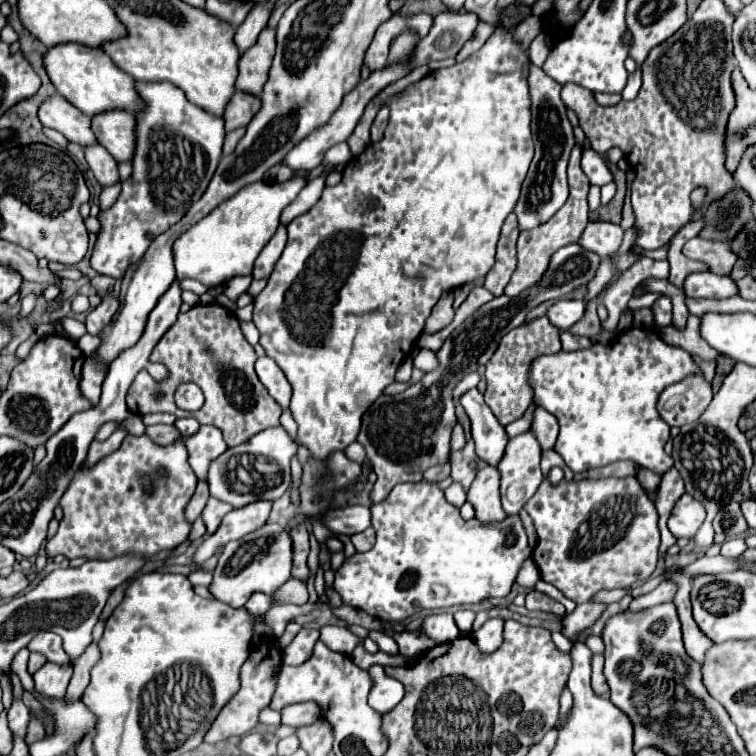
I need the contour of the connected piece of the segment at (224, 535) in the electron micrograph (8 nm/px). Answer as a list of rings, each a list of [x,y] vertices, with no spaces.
[[[257,501],[257,503],[249,503],[245,507],[239,507],[239,509],[233,509],[231,513],[227,513],[225,519],[221,521],[219,529],[199,545],[199,549],[195,553],[195,563],[205,563],[209,557],[213,557],[217,553],[217,549],[221,545],[227,545],[229,541],[241,539],[247,533],[263,527],[265,521],[269,519],[271,507],[273,507],[271,501]]]

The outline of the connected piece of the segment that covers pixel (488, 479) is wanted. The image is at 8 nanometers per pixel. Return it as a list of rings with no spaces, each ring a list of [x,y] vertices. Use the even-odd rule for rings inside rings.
[[[487,465],[477,471],[477,477],[467,491],[467,501],[475,509],[475,519],[483,525],[499,523],[507,517],[499,501],[499,479],[501,475],[497,475],[497,469]]]

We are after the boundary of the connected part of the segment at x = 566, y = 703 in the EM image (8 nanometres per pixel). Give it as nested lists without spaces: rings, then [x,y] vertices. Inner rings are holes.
[[[565,689],[565,691],[563,691],[563,697],[561,697],[561,711],[559,711],[559,719],[557,719],[557,723],[555,723],[555,729],[561,727],[561,721],[563,721],[565,715],[569,713],[571,705],[573,705],[573,697],[571,697],[569,689]]]

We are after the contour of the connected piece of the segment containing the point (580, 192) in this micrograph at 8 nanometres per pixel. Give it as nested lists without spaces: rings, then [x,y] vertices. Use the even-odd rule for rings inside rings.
[[[575,147],[571,153],[571,159],[569,159],[569,199],[567,199],[567,203],[553,215],[553,219],[543,223],[543,227],[535,227],[533,231],[523,231],[519,235],[519,239],[517,239],[517,269],[513,271],[511,281],[505,287],[505,295],[513,297],[513,295],[521,293],[525,287],[531,287],[533,283],[537,283],[541,279],[541,275],[545,273],[545,267],[549,265],[549,255],[553,255],[553,251],[557,251],[563,245],[577,243],[577,239],[581,237],[581,233],[587,225],[587,213],[589,213],[589,207],[587,207],[589,179],[585,179],[579,159],[581,159],[581,147]]]

